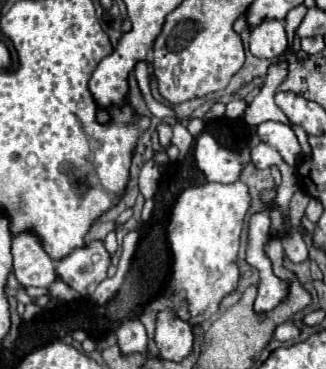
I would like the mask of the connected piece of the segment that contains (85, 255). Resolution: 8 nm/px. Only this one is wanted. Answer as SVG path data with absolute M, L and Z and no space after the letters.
M90 240L88 246L74 250L64 260L56 262L58 276L72 286L80 296L90 296L106 278L110 266L110 252L102 240Z

